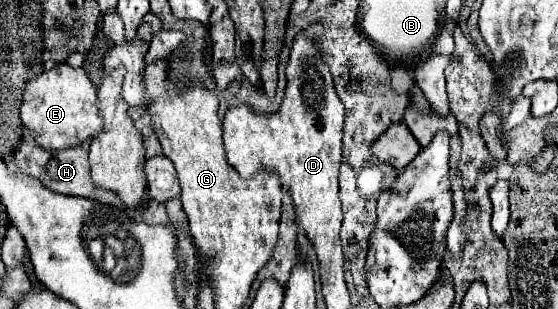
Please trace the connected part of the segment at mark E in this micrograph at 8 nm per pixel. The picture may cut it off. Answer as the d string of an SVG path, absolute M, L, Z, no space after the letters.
M60 63L36 79L30 79L20 107L20 119L22 125L30 129L34 141L46 151L84 145L102 131L96 89L84 69L72 69L68 63Z

